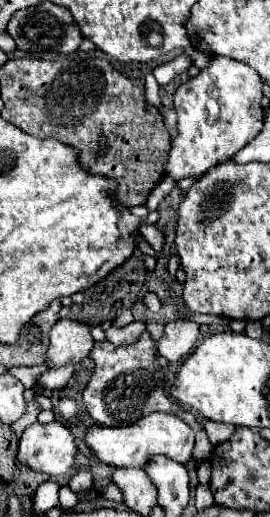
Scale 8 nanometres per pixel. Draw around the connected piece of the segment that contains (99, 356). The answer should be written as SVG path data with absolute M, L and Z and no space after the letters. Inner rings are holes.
M147 330L139 336L139 340L135 344L127 344L127 346L115 346L109 340L95 342L95 346L91 350L91 358L95 362L95 368L93 368L93 376L89 378L89 382L83 390L83 404L87 406L87 412L91 414L91 418L97 424L129 426L129 424L137 422L137 418L143 418L151 412L169 412L169 414L179 416L187 424L193 424L193 428L197 432L197 446L195 446L195 454L193 454L195 464L199 464L213 450L213 444L209 442L209 438L201 438L203 430L195 422L195 416L165 394L163 370L157 362L157 344Z

